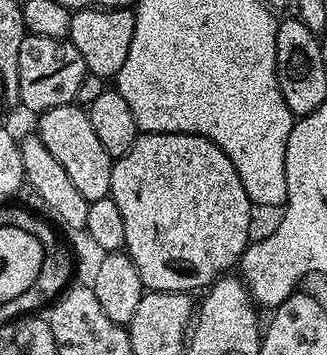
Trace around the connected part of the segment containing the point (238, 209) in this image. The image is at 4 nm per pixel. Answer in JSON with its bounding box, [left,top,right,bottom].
[108,133,254,293]

